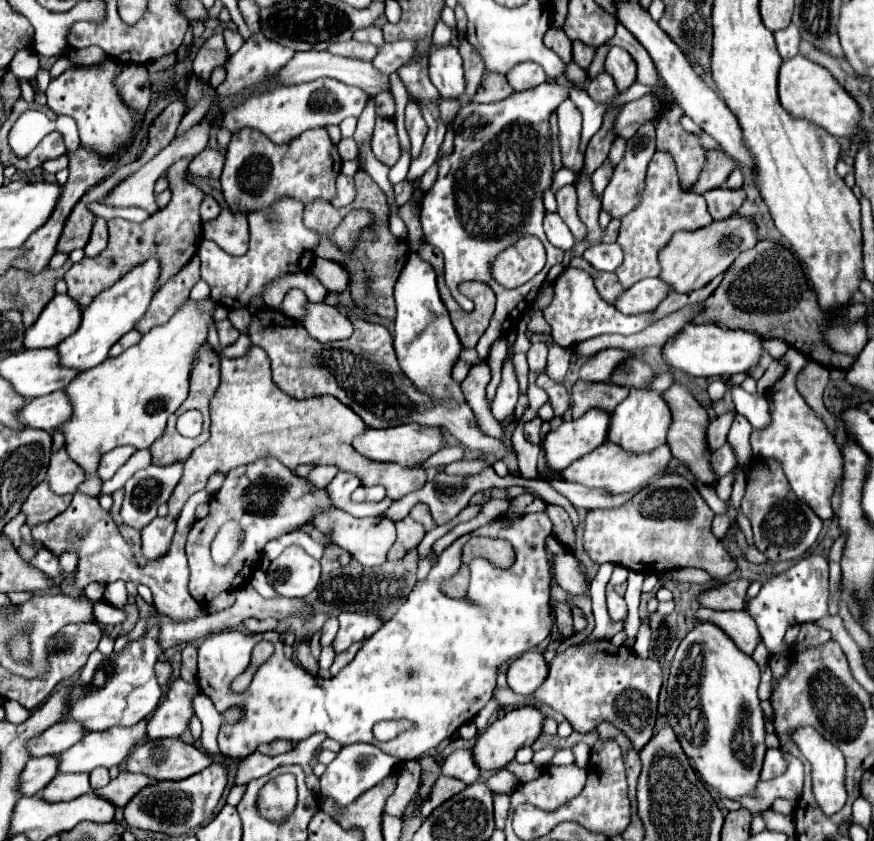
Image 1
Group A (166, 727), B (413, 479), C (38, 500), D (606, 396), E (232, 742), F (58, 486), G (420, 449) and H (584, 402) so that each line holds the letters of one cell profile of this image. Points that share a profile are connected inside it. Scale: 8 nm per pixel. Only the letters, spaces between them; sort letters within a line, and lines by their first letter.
A
B
C
D H
E
F
G

